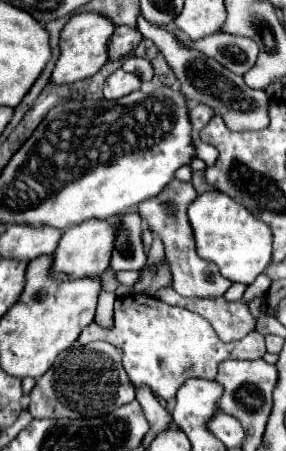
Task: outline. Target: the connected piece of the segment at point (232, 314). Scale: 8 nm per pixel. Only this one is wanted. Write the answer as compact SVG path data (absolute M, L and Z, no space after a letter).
M162 288L156 296L172 306L180 306L204 316L208 322L212 322L216 334L224 342L240 340L250 330L256 328L256 318L250 314L248 304L240 300L228 302L222 296L220 298L184 298L176 294L172 288Z

